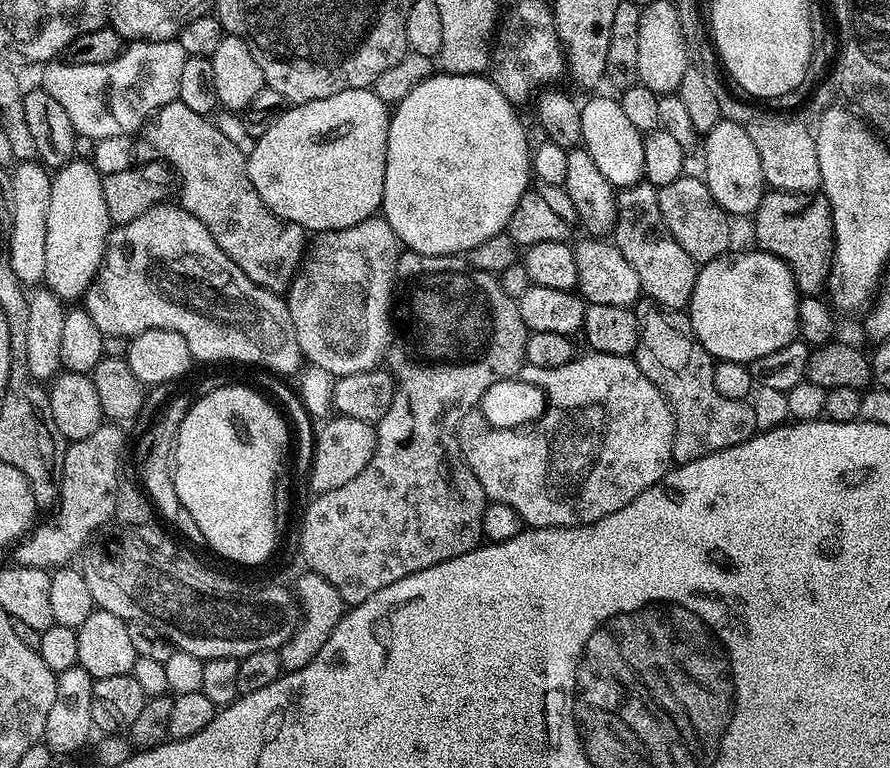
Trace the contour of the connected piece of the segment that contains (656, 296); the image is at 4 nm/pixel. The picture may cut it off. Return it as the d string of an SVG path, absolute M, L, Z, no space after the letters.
M641 182L617 191L614 243L622 258L630 262L634 274L638 274L641 293L647 299L661 304L663 308L687 309L694 294L698 266L690 254L686 254L686 250L674 242L674 234L670 234L666 222L662 222L662 210L658 210L658 188L655 185Z

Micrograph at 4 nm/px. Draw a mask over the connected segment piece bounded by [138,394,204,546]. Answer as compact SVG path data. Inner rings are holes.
M176 394L173 395L172 399L168 401L166 407L161 411L158 419L147 433L147 436L149 435L148 445L145 446L144 453L140 456L140 478L138 477L138 480L151 501L153 509L161 517L164 515L190 543L200 546L204 544L202 530L198 530L198 522L194 522L194 518L190 518L186 506L182 506L182 502L178 498L178 490L174 486L174 478L172 477L178 430L182 426L182 418L186 418L186 414L190 410L192 402L193 397L191 395L180 396L180 394Z

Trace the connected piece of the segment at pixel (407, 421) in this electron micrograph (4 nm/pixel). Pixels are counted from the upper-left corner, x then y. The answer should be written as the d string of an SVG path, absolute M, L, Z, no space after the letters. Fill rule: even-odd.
M411 250L401 251L398 262L396 263L396 278L398 281L398 292L408 296L404 308L412 317L408 320L408 328L399 329L399 338L391 341L386 353L386 364L395 379L398 381L395 397L393 398L390 410L386 411L385 416L375 425L376 430L376 450L370 462L366 463L366 468L362 470L353 482L362 484L362 550L360 550L360 576L364 576L364 582L368 584L369 594L378 594L386 586L406 578L410 574L418 574L418 570L426 570L438 562L446 562L444 556L458 558L468 551L479 548L482 543L481 533L481 513L486 505L486 497L482 482L473 474L469 465L460 454L458 442L456 441L456 431L463 416L473 411L479 405L486 390L490 389L494 383L503 380L513 379L524 367L526 361L524 351L528 341L528 328L522 322L519 303L511 300L502 290L499 279L493 273L474 270L468 264L467 259L455 256L427 256L421 252Z

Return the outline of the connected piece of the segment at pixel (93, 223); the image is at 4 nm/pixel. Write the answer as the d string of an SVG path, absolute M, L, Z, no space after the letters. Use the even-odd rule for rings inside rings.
M74 158L53 175L50 214L46 214L46 270L43 283L59 300L76 302L83 297L104 262L110 221L102 198L101 169Z

